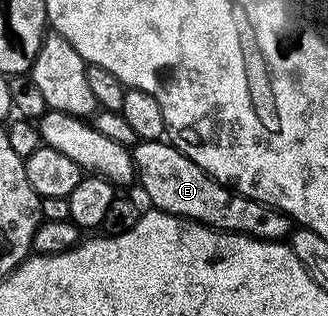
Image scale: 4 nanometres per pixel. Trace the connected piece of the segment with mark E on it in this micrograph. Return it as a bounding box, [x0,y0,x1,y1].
[131,140,293,241]

